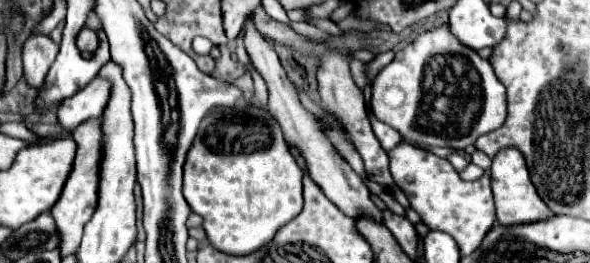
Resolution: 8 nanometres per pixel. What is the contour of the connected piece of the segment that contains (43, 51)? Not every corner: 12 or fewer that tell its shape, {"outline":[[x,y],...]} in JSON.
{"outline":[[49,37],[23,45],[23,77],[41,89],[59,45]]}

